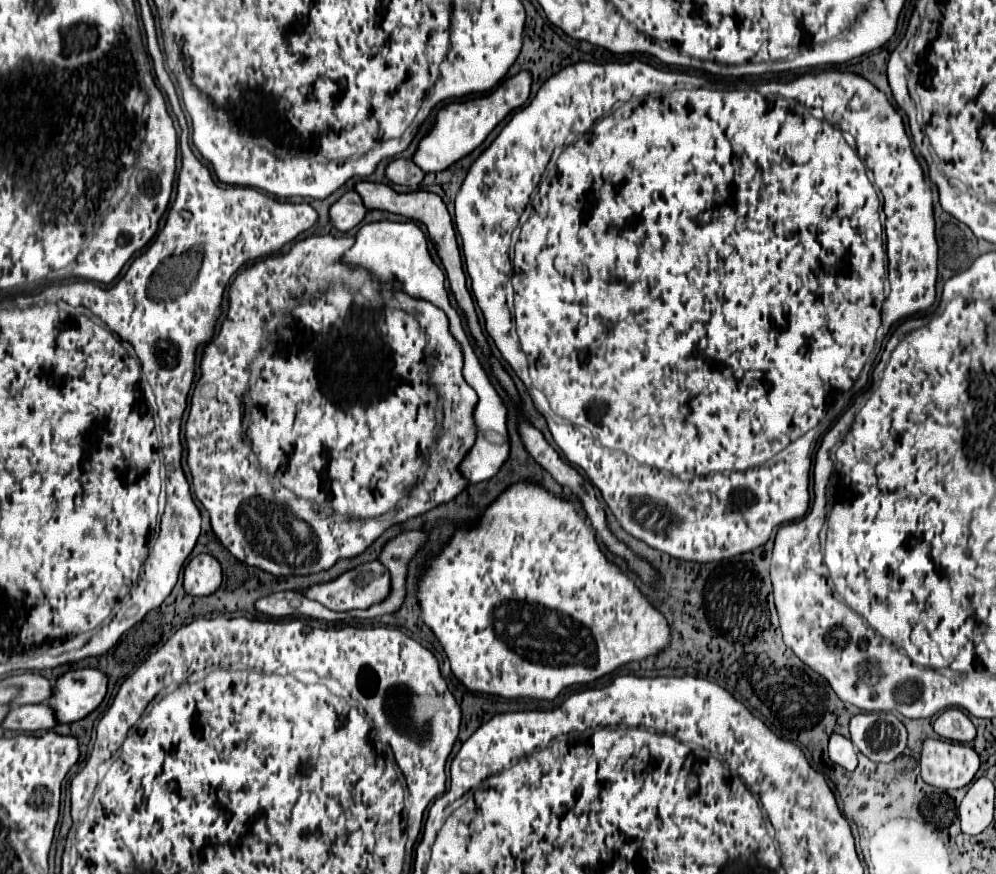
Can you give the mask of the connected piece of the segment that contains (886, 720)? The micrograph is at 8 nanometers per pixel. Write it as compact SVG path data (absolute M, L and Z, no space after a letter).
M858 713L850 721L850 739L874 763L890 763L906 749L906 727L892 713Z

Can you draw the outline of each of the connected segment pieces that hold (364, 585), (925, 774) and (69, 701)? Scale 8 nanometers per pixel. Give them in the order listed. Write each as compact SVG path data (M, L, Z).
M364 563L358 565L346 573L342 573L338 579L324 583L324 585L314 585L310 589L302 591L306 597L312 597L314 601L320 601L324 607L332 611L352 611L352 609L368 609L376 603L382 603L390 595L390 571L380 563Z
M926 739L920 757L920 775L924 783L938 789L966 787L980 767L980 757L970 745L942 739Z
M76 669L64 673L54 689L54 695L48 699L50 707L56 711L56 717L60 723L74 723L90 715L106 697L108 689L108 677L100 669Z

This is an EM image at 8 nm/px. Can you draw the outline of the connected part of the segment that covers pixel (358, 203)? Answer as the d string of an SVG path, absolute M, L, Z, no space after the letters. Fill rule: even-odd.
M348 191L330 207L330 219L338 231L354 229L364 217L368 209L364 207L360 195L356 191Z

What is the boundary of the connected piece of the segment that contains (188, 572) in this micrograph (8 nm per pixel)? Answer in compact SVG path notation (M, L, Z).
M196 555L184 569L184 591L192 597L208 597L222 583L220 563L208 555Z

